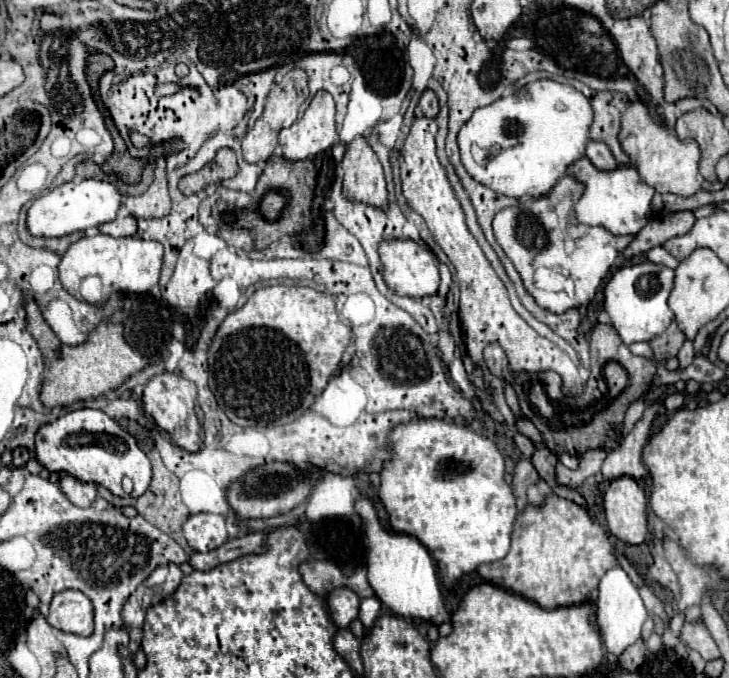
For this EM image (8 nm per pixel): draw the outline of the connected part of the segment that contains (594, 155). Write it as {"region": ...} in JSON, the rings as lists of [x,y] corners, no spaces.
{"region":[[[590,141],[586,145],[586,157],[592,161],[594,167],[602,169],[602,171],[610,171],[610,169],[616,169],[618,163],[612,155],[612,151],[608,149],[606,143],[598,143],[598,141]]]}

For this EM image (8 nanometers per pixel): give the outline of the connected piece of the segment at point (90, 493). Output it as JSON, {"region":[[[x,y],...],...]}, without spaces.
{"region":[[[68,473],[60,475],[60,489],[68,495],[68,499],[78,507],[90,507],[96,499],[96,485],[78,481],[76,477],[70,477]]]}

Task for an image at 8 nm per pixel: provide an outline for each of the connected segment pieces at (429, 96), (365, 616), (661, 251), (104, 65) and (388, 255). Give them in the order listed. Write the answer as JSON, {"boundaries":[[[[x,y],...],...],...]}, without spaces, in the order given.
{"boundaries":[[[[426,89],[426,91],[422,93],[422,97],[420,97],[418,107],[420,107],[420,113],[422,113],[422,115],[426,115],[426,117],[436,117],[436,115],[438,115],[438,97],[434,95],[434,91]]],[[[370,597],[370,599],[360,601],[360,615],[358,617],[364,623],[365,634],[368,634],[372,629],[374,621],[380,615],[380,609],[382,609],[382,601],[378,597]]],[[[654,247],[650,249],[650,261],[652,263],[660,263],[660,265],[666,265],[666,267],[678,267],[678,261],[664,249],[664,247]]],[[[92,55],[88,61],[88,79],[100,79],[108,69],[114,69],[114,61],[108,55]]],[[[388,239],[380,245],[380,259],[382,259],[382,275],[390,291],[398,295],[408,297],[426,297],[436,295],[440,285],[440,271],[436,265],[436,259],[430,251],[426,251],[416,241],[404,241],[404,239]]]]}

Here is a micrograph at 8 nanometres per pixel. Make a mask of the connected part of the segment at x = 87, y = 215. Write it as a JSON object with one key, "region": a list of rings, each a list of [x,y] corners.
{"region":[[[96,179],[68,181],[32,201],[32,205],[26,211],[26,225],[30,235],[34,237],[64,237],[74,231],[86,231],[88,227],[98,227],[102,223],[114,221],[120,203],[122,195],[108,181],[96,181]]]}

